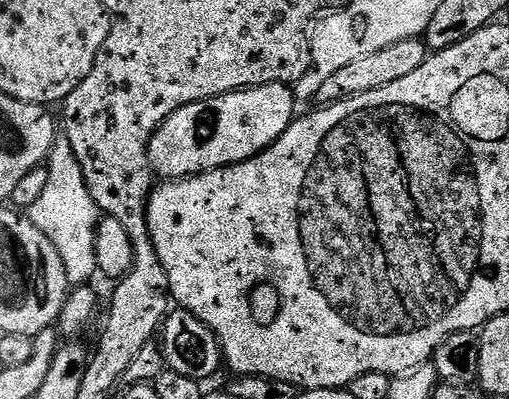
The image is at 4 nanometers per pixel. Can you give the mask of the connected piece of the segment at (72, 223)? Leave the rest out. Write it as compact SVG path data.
M64 136L59 137L50 149L48 188L44 188L44 196L40 196L36 204L28 207L28 217L36 228L40 228L40 232L44 232L44 236L48 236L48 240L52 240L56 252L60 252L71 287L77 288L95 281L98 274L96 236L100 211L88 192L80 160L76 160L76 152L72 152L70 142Z

